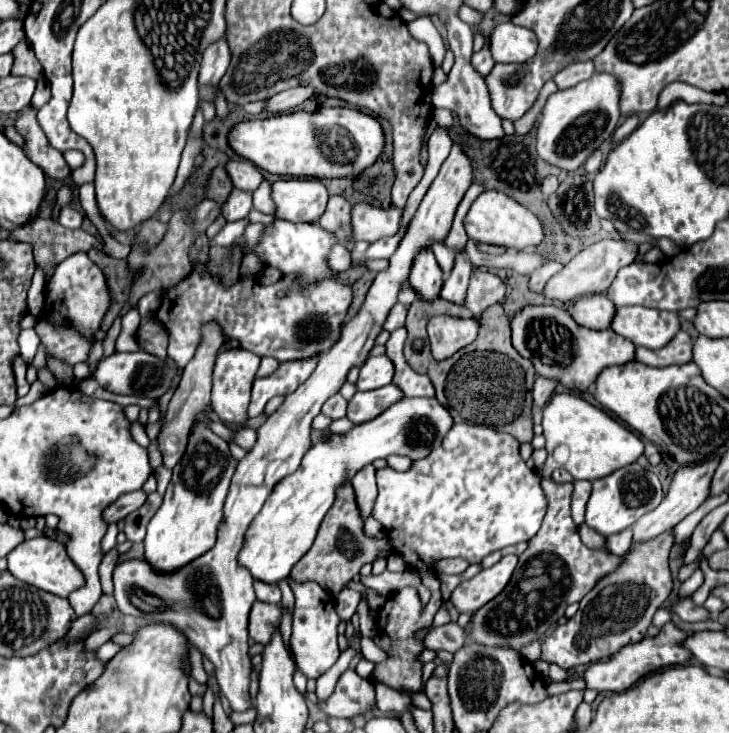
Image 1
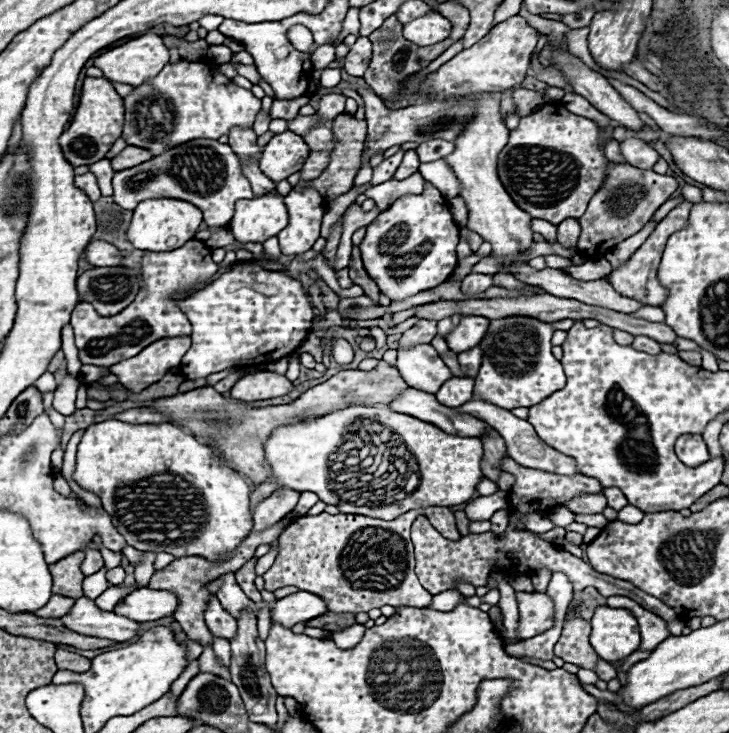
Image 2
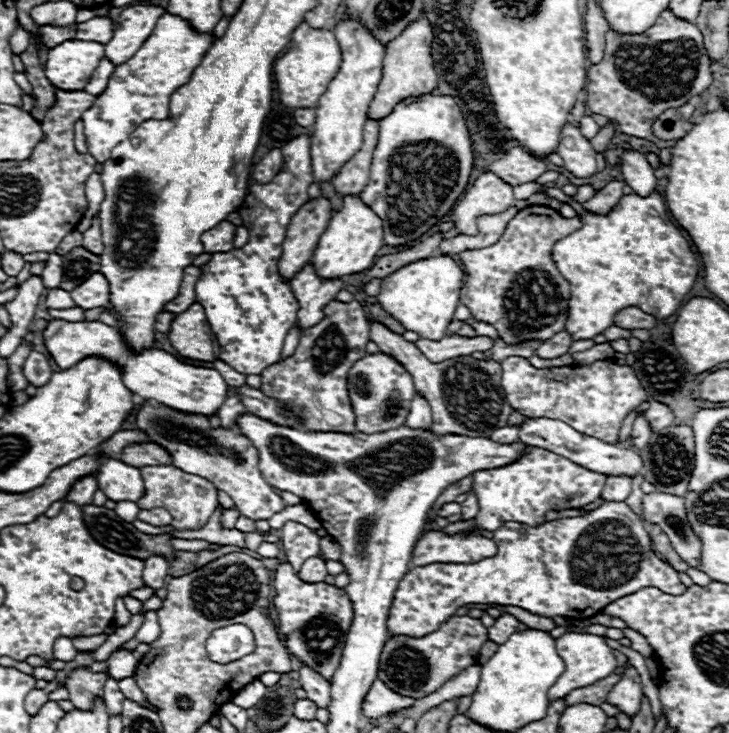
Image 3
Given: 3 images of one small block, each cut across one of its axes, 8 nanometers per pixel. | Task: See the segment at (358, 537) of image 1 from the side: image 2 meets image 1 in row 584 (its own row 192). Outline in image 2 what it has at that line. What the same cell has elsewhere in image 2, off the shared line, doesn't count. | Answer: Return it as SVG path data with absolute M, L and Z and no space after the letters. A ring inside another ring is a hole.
M340 114L334 120L334 150L330 154L330 164L328 168L312 182L298 182L298 186L294 190L302 190L304 186L314 186L316 190L320 190L320 194L324 196L326 202L336 200L338 196L346 194L352 188L354 176L356 176L356 166L360 164L360 156L362 156L362 148L364 148L364 138L366 138L366 120L356 120L352 114Z

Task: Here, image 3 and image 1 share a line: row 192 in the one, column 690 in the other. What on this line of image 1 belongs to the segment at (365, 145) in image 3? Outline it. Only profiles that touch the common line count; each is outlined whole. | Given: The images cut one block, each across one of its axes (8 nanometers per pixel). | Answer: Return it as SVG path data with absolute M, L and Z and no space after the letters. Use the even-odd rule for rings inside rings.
M678 332L664 348L650 350L650 348L636 348L638 362L646 366L672 366L684 364L692 360L692 338L686 332Z

